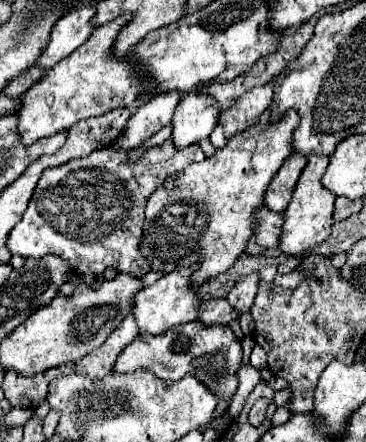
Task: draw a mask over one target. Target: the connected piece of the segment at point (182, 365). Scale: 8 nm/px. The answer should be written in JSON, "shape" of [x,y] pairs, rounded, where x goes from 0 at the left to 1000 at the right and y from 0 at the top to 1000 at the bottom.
{"shape":[[[541,726],[486,735],[481,744],[459,744],[459,753],[437,762],[377,758],[322,808],[311,835],[322,844],[361,844],[361,835],[404,830],[426,853],[464,857],[464,844],[525,844],[574,889],[585,889],[601,907],[628,912],[650,885],[650,835],[661,821],[661,785],[656,767],[639,762],[623,735],[579,735],[557,740]]]}

